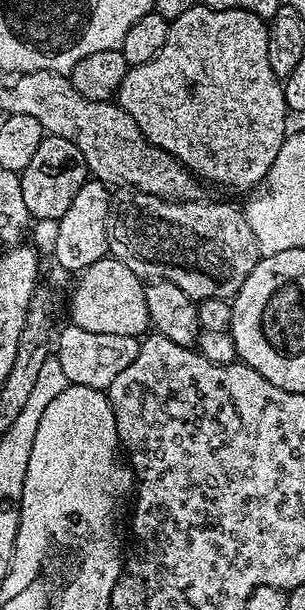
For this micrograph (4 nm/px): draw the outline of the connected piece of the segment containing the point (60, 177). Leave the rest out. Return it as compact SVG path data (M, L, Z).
M46 135L40 141L40 149L36 149L28 169L20 172L24 205L28 205L31 220L50 219L56 221L68 213L68 205L72 205L76 193L88 182L88 172L84 153L72 145L72 141L64 141L64 137Z

